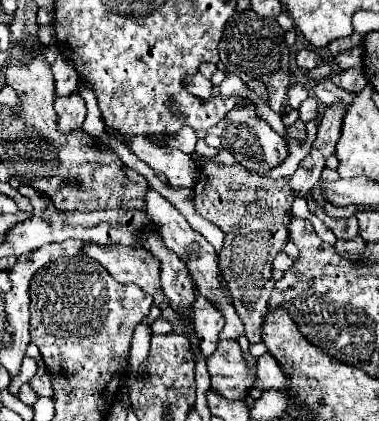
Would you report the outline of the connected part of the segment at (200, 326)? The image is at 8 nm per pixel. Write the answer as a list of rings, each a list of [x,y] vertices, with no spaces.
[[[198,292],[198,302],[194,302],[194,328],[204,356],[210,356],[216,350],[222,326],[222,314],[218,314],[218,310],[214,310],[214,306],[210,306],[210,302],[206,302],[206,298],[202,298]]]

